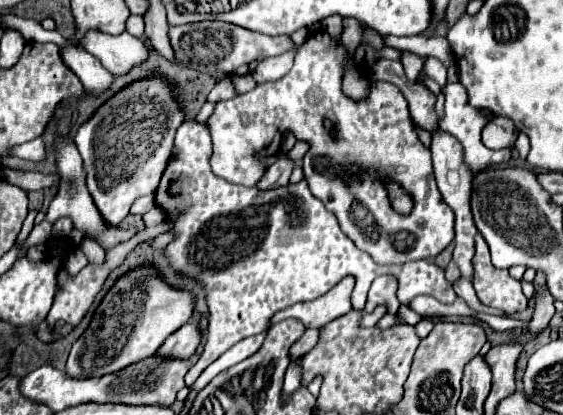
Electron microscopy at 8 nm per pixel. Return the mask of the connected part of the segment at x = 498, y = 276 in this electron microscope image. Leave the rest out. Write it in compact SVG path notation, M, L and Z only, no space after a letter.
M481 235L475 237L475 279L473 287L477 297L485 305L503 310L506 314L514 314L528 307L528 299L521 291L521 283L513 279L505 269L497 269L491 263L489 247Z

